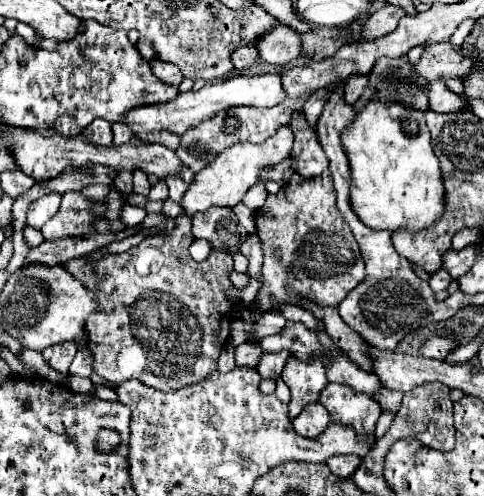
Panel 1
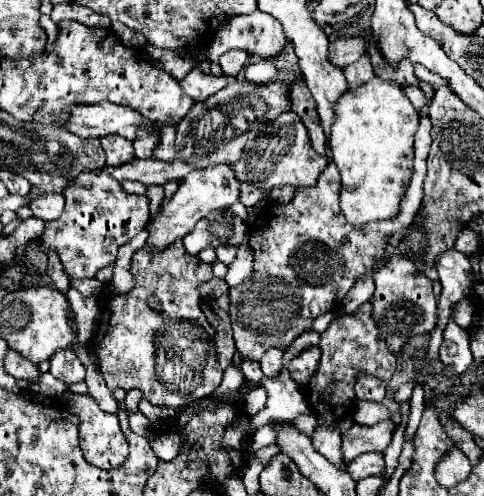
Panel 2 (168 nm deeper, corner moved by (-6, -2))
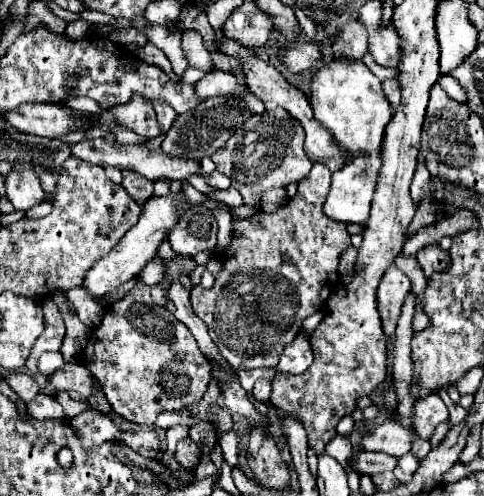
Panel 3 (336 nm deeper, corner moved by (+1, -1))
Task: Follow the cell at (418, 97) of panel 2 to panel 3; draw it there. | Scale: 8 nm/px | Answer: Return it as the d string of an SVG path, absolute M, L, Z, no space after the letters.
M383 80L381 86L383 86L385 98L387 98L387 102L391 104L391 108L399 106L399 96L401 96L401 86L399 86L399 82L395 82L395 80Z

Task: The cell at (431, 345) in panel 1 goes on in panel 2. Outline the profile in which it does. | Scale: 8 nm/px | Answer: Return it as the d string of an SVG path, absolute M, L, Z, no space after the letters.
M412 379L404 384L402 384L398 388L398 390L395 392L394 399L398 402L409 401L416 384L417 384L417 380L415 380L415 379Z

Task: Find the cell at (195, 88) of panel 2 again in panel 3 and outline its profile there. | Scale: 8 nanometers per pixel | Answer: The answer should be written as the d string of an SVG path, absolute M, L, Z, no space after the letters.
M213 70L197 82L197 94L201 98L245 94L245 90L247 90L245 82L239 82L237 76L233 76L231 72L221 72L221 70Z

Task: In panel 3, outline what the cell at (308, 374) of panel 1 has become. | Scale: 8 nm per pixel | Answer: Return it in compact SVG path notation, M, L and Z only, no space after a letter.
M301 332L289 346L285 346L277 372L303 374L311 366L311 362L313 362L313 352L311 352L311 344L309 344L309 336L305 332Z

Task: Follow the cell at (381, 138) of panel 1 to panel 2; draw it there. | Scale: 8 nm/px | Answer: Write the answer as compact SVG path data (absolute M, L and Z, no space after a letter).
M374 77L364 87L348 89L338 99L330 149L342 177L340 209L348 223L364 225L392 219L400 213L400 203L414 173L414 135L418 125L420 113L396 81Z

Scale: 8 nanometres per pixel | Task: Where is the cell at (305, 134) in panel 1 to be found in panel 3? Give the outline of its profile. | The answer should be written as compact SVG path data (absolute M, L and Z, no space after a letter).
M275 108L259 116L251 116L211 158L217 170L231 178L231 186L241 192L243 202L247 206L257 206L261 192L299 182L309 174L313 164L303 152L303 140L303 126L287 110Z

